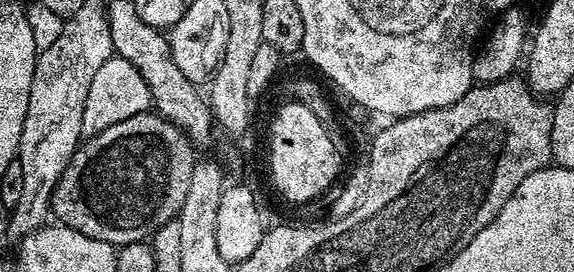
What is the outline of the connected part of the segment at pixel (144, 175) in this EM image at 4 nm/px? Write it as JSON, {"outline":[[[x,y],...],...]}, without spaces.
{"outline":[[[150,110],[129,117],[117,125],[109,125],[101,133],[84,138],[73,153],[61,181],[51,194],[51,209],[62,226],[71,227],[85,237],[110,243],[118,249],[127,243],[144,242],[156,228],[178,216],[185,196],[189,193],[189,181],[197,162],[196,144],[177,125]]]}

